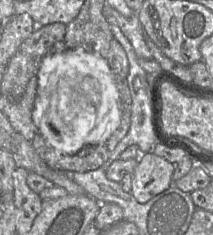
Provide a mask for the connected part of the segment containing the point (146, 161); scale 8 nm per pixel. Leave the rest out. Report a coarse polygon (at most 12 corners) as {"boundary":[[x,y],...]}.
{"boundary":[[140,153],[131,194],[141,204],[173,183],[174,165]]}

